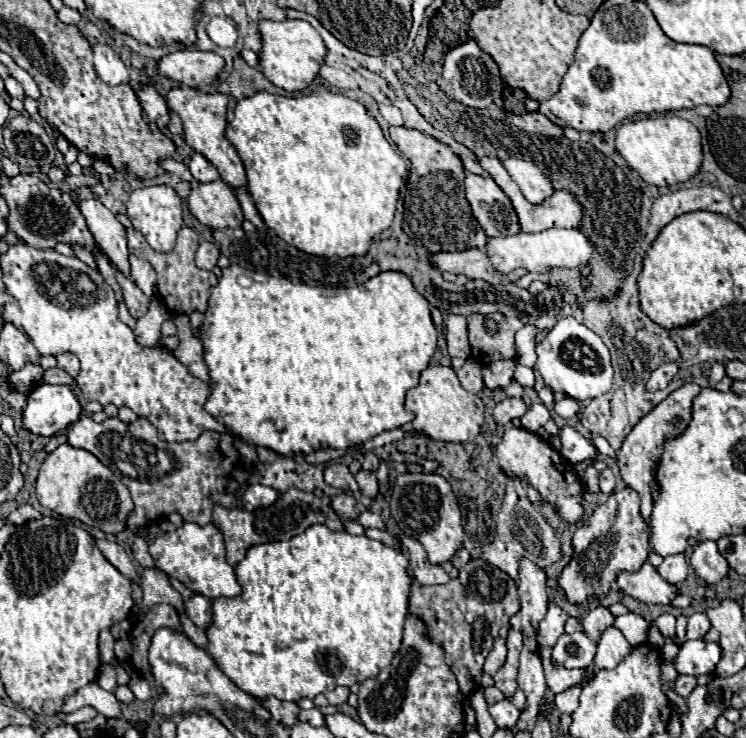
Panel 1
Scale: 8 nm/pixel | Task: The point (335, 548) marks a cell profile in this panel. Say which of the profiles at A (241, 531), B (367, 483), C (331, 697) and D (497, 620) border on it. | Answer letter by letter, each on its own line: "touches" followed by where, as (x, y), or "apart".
A: touches (288, 538)
B: apart
C: touches (331, 690)
D: touches (408, 597)

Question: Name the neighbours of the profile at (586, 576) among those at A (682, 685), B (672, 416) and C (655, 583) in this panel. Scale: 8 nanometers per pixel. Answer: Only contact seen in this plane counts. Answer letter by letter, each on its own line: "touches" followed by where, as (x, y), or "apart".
A: apart
B: touches (640, 502)
C: touches (632, 571)

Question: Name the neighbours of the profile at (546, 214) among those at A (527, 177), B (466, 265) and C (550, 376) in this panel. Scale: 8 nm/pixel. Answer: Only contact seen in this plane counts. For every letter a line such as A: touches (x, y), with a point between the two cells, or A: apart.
A: touches (519, 187)
B: apart
C: apart

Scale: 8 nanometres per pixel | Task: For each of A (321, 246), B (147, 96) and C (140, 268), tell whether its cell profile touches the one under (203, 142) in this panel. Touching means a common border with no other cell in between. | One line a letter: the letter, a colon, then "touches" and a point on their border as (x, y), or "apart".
A: touches (237, 154)
B: touches (166, 103)
C: apart

